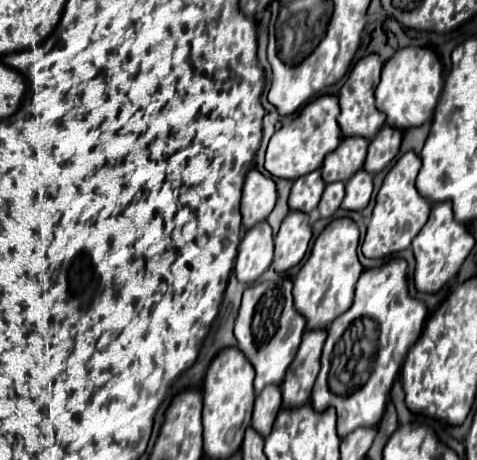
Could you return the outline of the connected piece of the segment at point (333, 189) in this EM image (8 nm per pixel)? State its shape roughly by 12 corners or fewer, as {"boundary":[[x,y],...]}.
{"boundary":[[343,182],[327,184],[317,206],[321,218],[333,216],[345,196]]}

